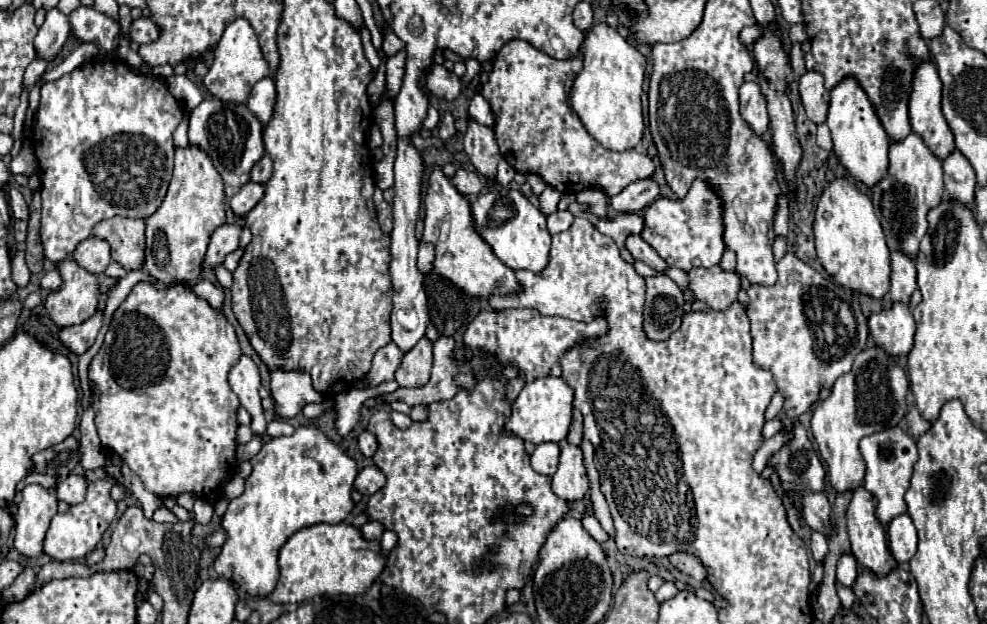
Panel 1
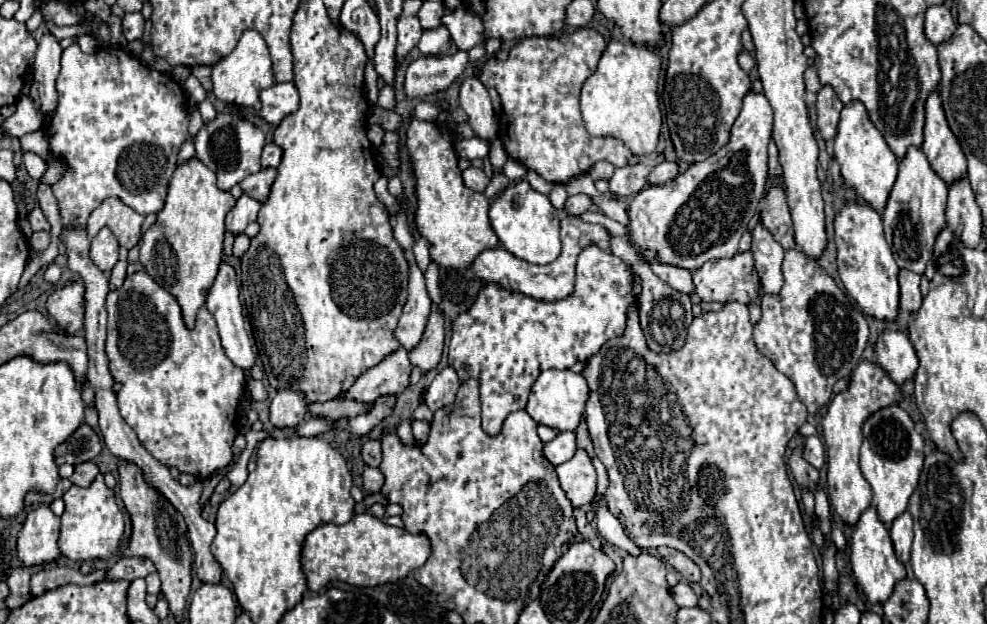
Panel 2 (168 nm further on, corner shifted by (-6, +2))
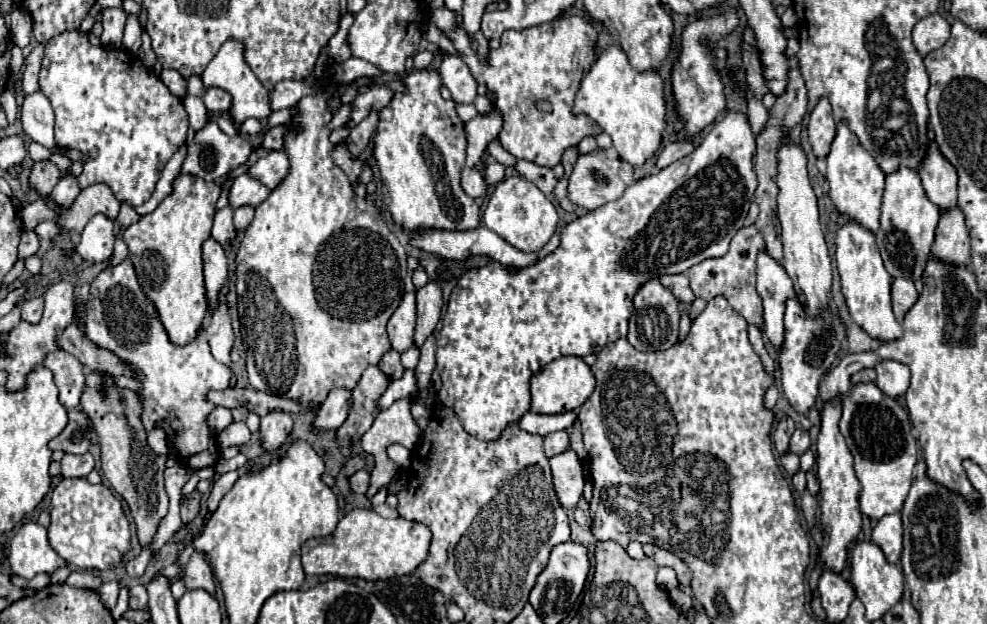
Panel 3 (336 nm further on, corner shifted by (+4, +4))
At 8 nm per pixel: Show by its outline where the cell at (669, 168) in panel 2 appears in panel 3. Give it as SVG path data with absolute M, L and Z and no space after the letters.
M689 138L677 140L677 142L673 142L673 144L669 144L669 146L665 146L665 148L661 150L661 154L659 154L659 158L657 158L657 168L665 168L665 166L669 166L671 162L681 160L683 156L691 154L693 150L695 150L693 140L689 140Z

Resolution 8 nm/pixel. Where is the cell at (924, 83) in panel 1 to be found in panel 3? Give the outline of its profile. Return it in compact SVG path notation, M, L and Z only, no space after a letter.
M929 130L929 138L931 138L931 144L919 168L919 176L927 198L943 212L957 206L957 172L937 150L931 130Z

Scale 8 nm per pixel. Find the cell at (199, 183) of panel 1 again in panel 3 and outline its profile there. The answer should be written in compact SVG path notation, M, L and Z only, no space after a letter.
M181 174L173 182L173 192L155 208L155 212L131 224L123 234L139 284L155 306L159 320L175 346L185 346L195 340L195 334L207 316L209 302L203 282L201 244L211 236L219 194L221 186L217 182L205 182L203 178Z

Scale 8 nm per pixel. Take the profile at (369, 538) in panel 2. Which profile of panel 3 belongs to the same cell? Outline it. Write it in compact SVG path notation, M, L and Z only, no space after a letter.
M355 508L345 514L335 532L325 538L313 538L303 544L303 570L307 576L333 574L341 578L363 580L389 580L395 576L411 574L429 552L431 530L419 522L405 518L383 518L375 510Z

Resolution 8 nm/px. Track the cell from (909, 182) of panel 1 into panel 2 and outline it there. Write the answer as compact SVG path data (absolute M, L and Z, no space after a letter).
M911 146L907 154L899 160L899 176L889 194L887 206L883 210L883 228L885 238L893 250L899 268L923 274L925 264L933 254L933 242L941 228L945 226L945 202L947 202L947 184L933 172L927 156L921 148Z

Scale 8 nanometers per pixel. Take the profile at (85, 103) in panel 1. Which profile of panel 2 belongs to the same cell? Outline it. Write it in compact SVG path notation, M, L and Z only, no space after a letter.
M73 44L63 50L57 96L57 108L47 124L47 138L53 156L67 164L63 178L51 186L59 204L63 228L85 228L89 214L111 196L143 216L157 214L163 208L169 180L177 168L177 152L181 144L189 140L181 84L169 74L143 66L123 48L103 46L93 54L83 54L79 46Z

